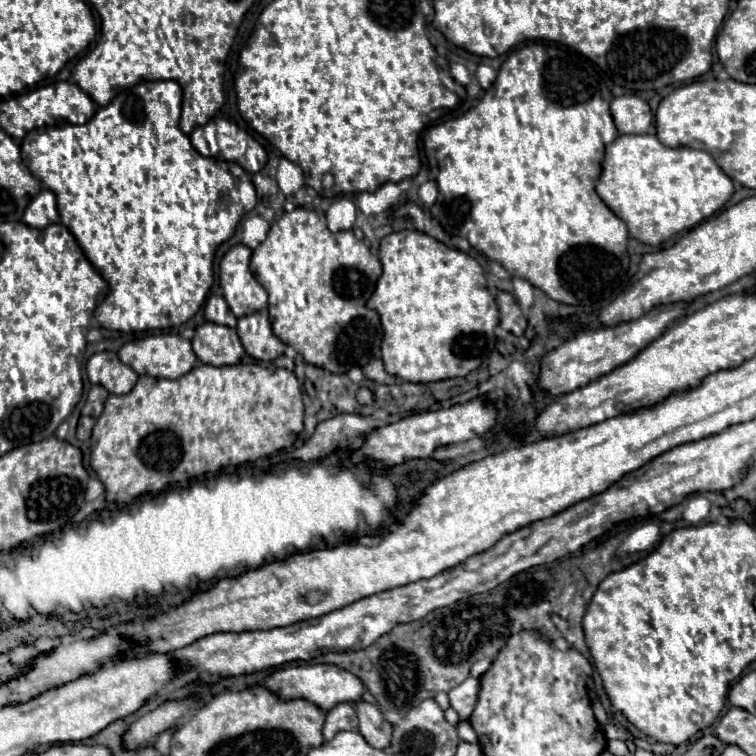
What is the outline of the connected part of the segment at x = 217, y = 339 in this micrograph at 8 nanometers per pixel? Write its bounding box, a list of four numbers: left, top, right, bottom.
[192,323,244,367]

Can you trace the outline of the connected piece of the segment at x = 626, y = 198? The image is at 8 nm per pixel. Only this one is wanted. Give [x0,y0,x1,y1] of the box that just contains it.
[596,135,734,247]

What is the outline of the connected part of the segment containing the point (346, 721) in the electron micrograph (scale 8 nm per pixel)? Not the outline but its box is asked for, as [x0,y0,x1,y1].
[324,703,358,741]

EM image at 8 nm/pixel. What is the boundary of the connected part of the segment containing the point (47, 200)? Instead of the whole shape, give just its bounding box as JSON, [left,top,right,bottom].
[22,189,60,229]

